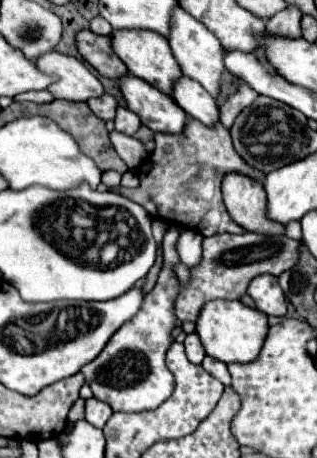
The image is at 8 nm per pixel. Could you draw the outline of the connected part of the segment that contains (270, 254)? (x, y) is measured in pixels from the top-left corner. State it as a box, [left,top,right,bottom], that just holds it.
[175,233,299,321]

